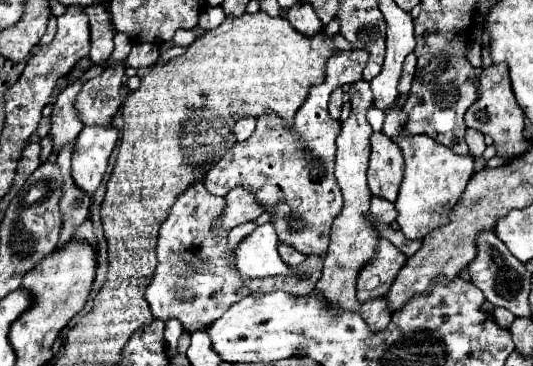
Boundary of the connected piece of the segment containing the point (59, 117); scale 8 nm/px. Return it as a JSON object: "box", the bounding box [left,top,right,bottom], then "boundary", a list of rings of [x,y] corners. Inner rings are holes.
{"box":[49,81,83,153],"boundary":[[[75,81],[65,91],[61,91],[53,103],[51,111],[51,129],[49,137],[53,141],[53,151],[59,153],[69,141],[77,139],[79,131],[83,129],[83,123],[77,119],[77,113],[73,111],[73,103],[77,97],[77,91],[81,89],[81,81]]]}

